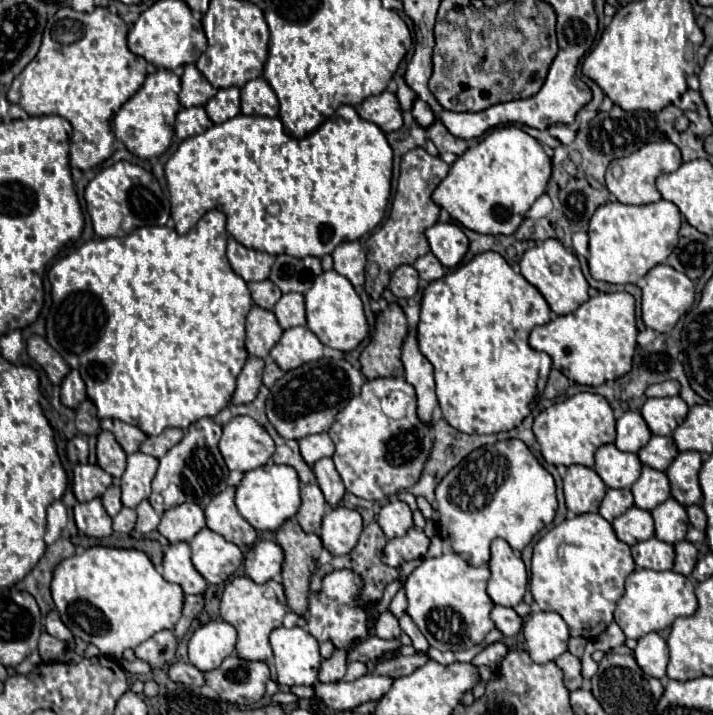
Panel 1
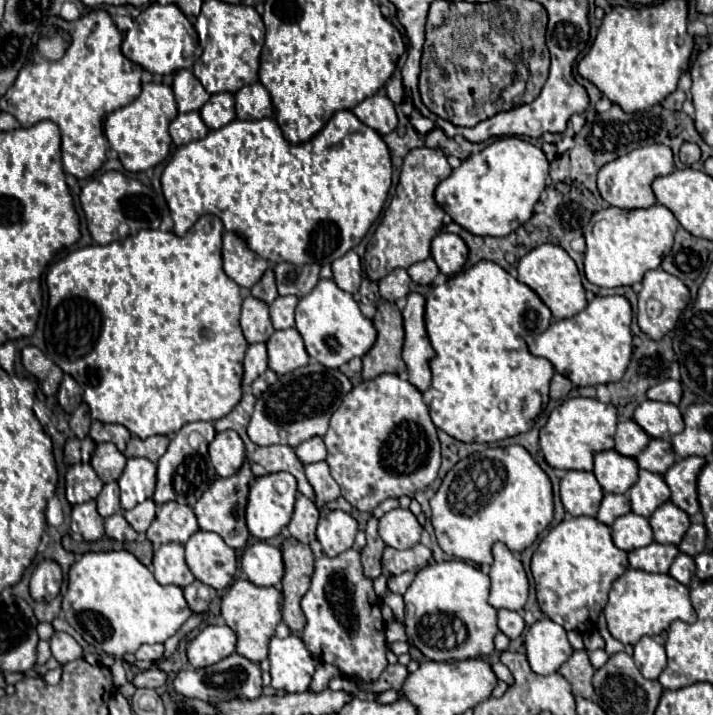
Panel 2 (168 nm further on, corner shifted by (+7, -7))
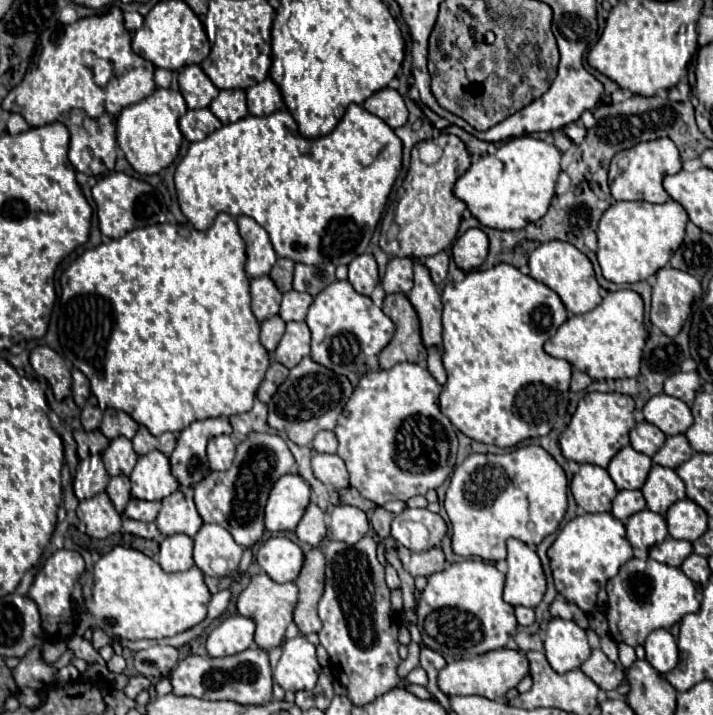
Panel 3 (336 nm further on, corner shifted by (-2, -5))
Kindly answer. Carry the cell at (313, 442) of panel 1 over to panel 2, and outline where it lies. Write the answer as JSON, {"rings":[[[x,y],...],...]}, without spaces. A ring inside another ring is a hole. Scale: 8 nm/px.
{"rings":[[[311,437],[311,439],[303,441],[299,447],[295,447],[295,453],[301,459],[301,463],[305,463],[305,465],[323,461],[327,457],[327,449],[325,449],[325,443],[321,437]]]}

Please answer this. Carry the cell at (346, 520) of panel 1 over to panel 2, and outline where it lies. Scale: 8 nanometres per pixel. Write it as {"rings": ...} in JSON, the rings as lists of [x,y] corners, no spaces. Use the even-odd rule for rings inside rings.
{"rings":[[[327,511],[317,527],[317,539],[323,547],[323,553],[335,557],[353,547],[357,535],[357,521],[345,511]]]}

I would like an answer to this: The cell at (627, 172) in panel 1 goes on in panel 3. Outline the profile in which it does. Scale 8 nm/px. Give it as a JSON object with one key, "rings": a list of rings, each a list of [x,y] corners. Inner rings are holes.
{"rings":[[[664,137],[648,143],[640,143],[632,149],[616,153],[608,171],[608,185],[616,201],[648,201],[648,203],[666,203],[670,195],[662,187],[666,173],[678,173],[682,169],[680,155],[676,145]]]}

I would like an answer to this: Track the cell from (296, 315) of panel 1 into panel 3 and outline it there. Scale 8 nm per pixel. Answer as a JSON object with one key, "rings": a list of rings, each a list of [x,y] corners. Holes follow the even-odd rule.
{"rings":[[[288,291],[282,297],[282,305],[280,305],[280,317],[288,323],[288,321],[304,321],[308,307],[312,303],[312,295],[308,293],[300,293],[300,291]]]}

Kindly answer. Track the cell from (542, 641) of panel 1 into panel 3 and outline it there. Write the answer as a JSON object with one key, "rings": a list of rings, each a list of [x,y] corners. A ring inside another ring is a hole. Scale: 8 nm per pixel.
{"rings":[[[552,619],[544,637],[544,651],[550,667],[556,673],[578,669],[580,663],[590,657],[586,631],[580,629],[574,621]]]}

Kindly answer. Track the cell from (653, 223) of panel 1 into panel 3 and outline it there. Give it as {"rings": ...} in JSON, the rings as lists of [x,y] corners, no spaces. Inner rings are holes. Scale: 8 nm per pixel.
{"rings":[[[618,201],[608,211],[604,211],[598,223],[598,263],[602,267],[604,279],[624,285],[644,281],[662,269],[672,253],[682,245],[684,227],[688,223],[686,211],[676,201],[666,201],[662,205],[646,201]]]}

